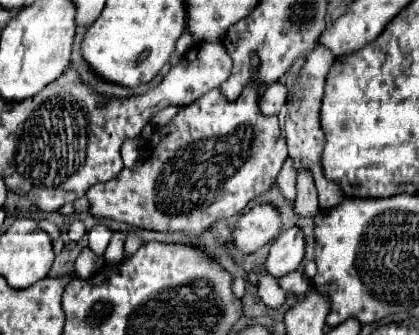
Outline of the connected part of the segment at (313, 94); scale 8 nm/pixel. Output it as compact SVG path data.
M317 46L309 56L307 62L301 70L299 76L299 84L295 92L289 92L289 102L287 102L287 122L285 122L285 140L287 140L287 148L289 148L289 156L295 162L295 168L301 166L309 166L315 178L315 186L319 192L319 204L323 210L335 208L341 204L343 200L343 192L339 192L337 184L331 184L331 180L327 180L323 176L323 168L321 168L321 154L323 154L323 128L319 128L319 106L321 106L321 98L325 92L325 80L327 80L327 72L331 68L331 64L335 62L335 56L331 52L327 52L327 48Z

